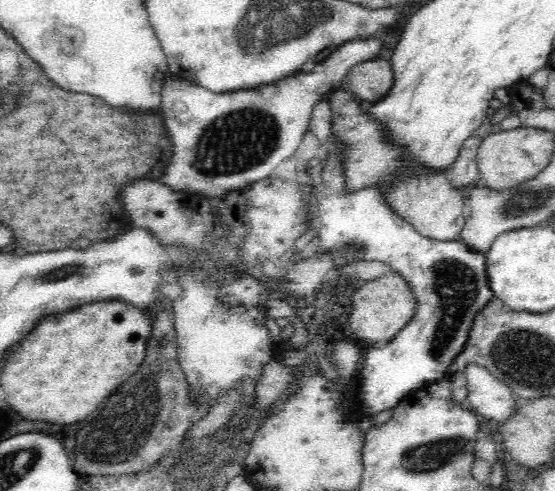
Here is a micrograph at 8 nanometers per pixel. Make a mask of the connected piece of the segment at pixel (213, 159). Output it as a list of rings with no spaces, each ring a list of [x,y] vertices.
[[[377,38],[351,40],[334,50],[329,58],[316,63],[311,73],[297,73],[279,79],[277,82],[251,90],[235,90],[215,94],[193,82],[176,78],[166,72],[162,84],[161,117],[172,144],[172,157],[164,174],[157,181],[180,192],[189,192],[205,197],[221,197],[223,194],[243,189],[245,186],[269,176],[286,158],[289,158],[301,144],[307,131],[313,106],[323,100],[329,90],[344,86],[346,74],[356,65],[375,59],[381,52],[383,42]]]

